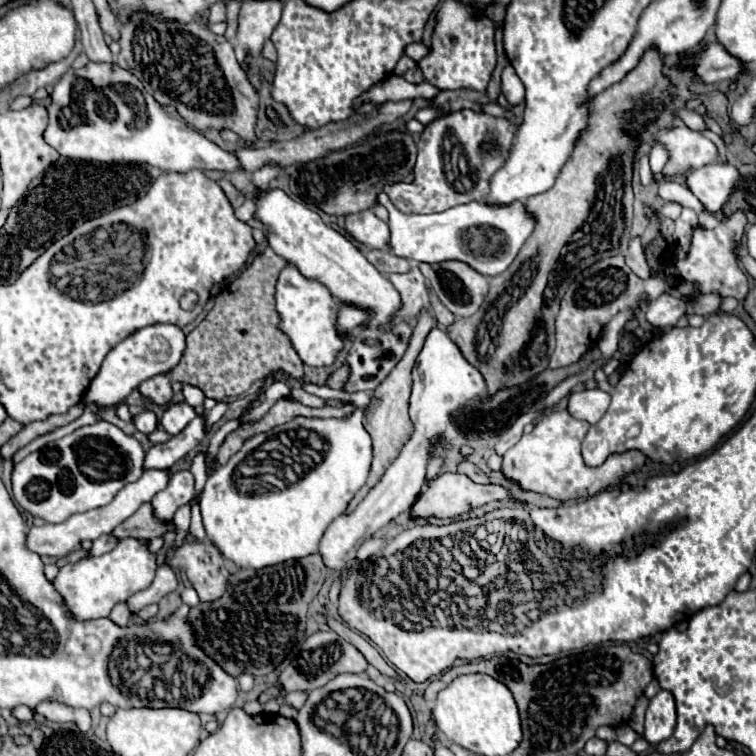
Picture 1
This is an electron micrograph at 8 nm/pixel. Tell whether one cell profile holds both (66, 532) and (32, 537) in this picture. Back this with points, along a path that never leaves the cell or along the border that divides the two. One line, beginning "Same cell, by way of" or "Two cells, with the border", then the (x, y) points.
Same cell, by way of (49, 535)

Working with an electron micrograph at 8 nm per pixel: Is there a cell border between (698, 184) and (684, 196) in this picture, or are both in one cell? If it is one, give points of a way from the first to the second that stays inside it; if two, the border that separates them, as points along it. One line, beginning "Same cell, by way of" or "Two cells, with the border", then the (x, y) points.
Two cells, with the border (684, 183), (686, 187), (689, 187), (689, 190), (691, 190), (691, 192), (693, 192), (693, 194), (695, 194), (695, 196), (703, 203), (703, 212)

